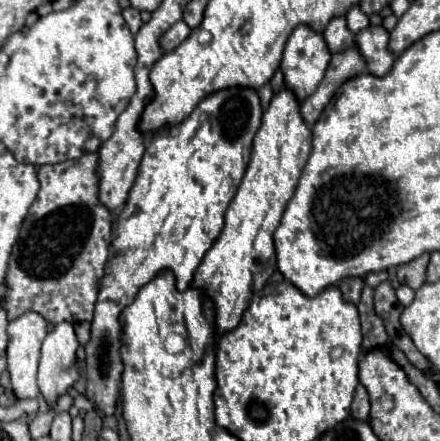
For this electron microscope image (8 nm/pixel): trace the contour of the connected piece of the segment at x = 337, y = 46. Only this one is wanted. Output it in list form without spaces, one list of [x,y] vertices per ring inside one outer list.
[[[333,18],[325,32],[323,32],[323,38],[325,38],[325,44],[329,48],[329,52],[343,52],[345,48],[351,48],[353,46],[353,34],[349,32],[347,28],[347,22],[345,18]]]

